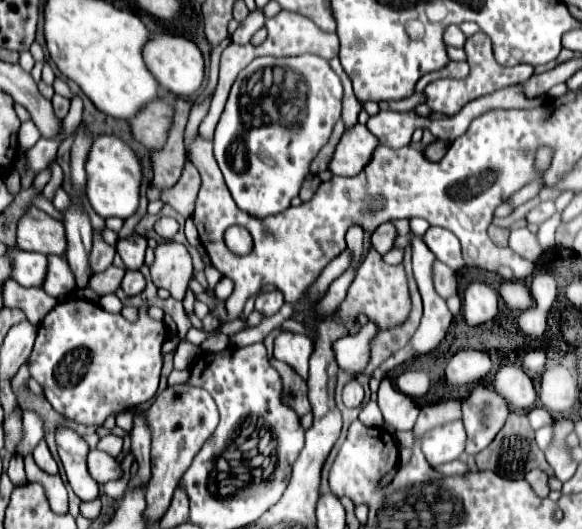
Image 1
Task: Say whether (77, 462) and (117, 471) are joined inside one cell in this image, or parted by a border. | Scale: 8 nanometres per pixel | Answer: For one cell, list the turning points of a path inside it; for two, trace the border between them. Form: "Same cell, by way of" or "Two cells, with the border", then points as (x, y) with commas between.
Two cells, with the border (90, 451), (90, 453), (88, 454), (88, 470), (91, 474), (91, 477), (93, 477), (93, 479), (97, 483), (100, 483), (100, 486), (102, 487)

